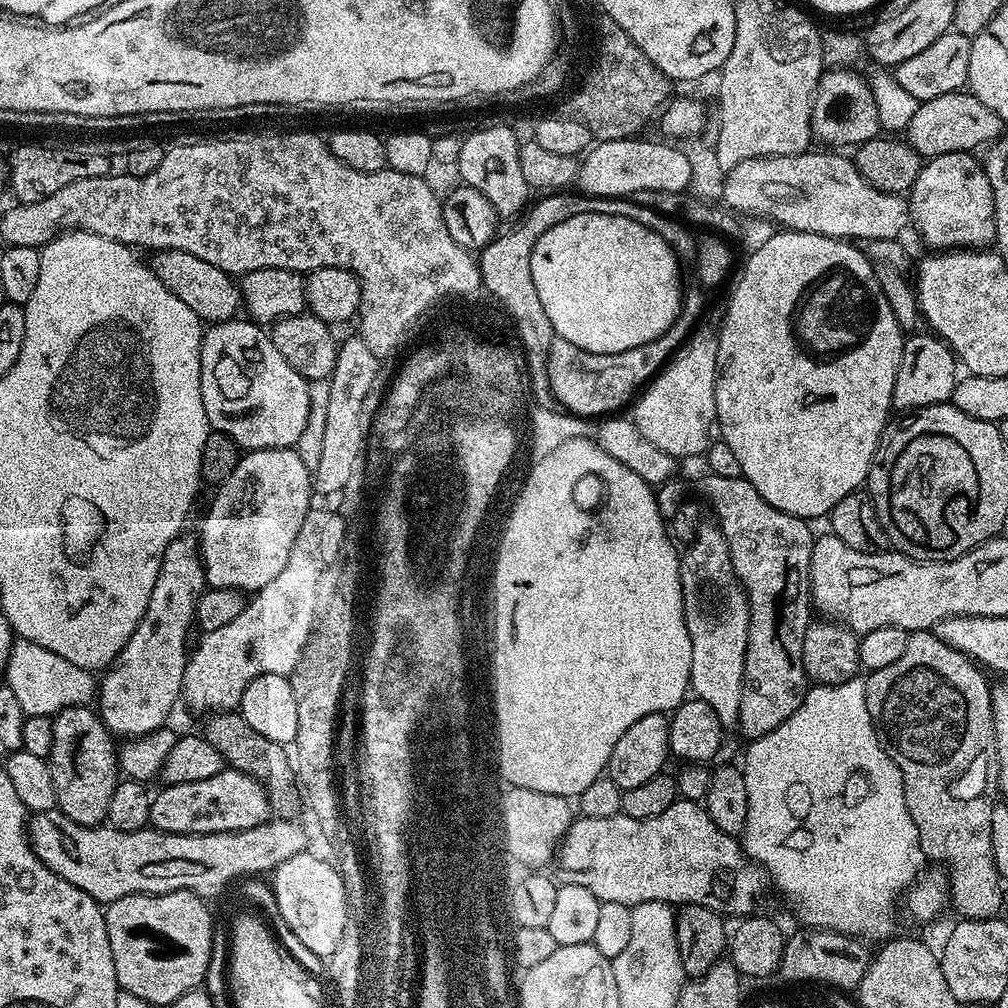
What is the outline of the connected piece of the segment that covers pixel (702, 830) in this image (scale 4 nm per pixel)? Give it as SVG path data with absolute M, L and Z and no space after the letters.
M678 798L665 813L655 818L636 819L623 813L610 818L579 817L568 828L558 852L556 867L561 883L583 886L601 903L621 902L631 908L648 901L662 901L673 906L704 905L723 916L743 918L759 909L763 895L770 888L768 874L749 859L741 841L719 829L699 801L683 798Z

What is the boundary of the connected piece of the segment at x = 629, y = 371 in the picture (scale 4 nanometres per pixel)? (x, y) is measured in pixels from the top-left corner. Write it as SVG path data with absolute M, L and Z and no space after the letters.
M634 346L634 350L622 350L616 354L616 360L584 360L580 352L572 352L572 376L548 376L548 385L555 403L567 410L573 417L596 416L604 418L616 414L619 408L633 403L634 397L655 377L656 373L668 363L666 354L660 360L652 362L652 356L634 356L642 346Z

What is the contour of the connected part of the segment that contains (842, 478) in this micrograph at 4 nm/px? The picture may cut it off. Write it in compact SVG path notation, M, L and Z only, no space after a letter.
M776 230L768 242L763 243L758 251L751 253L744 264L744 273L728 300L728 309L724 312L724 321L718 327L718 354L716 355L716 424L719 439L730 446L730 451L742 465L742 476L778 510L786 514L813 518L827 517L842 498L850 493L863 489L868 479L868 471L880 445L880 435L893 415L892 395L894 394L894 378L898 374L898 366L902 358L906 333L898 326L898 318L894 318L894 310L890 302L886 302L886 294L882 294L882 286L878 286L878 278L873 261L863 251L860 252L855 243L834 236L819 236L809 232L793 232Z

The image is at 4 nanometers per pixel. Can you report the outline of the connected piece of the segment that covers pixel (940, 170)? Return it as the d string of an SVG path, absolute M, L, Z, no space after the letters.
M951 152L950 154L942 154L941 156L931 157L921 167L918 178L914 182L911 192L907 193L908 211L910 213L911 223L916 224L916 232L929 244L932 250L984 250L995 241L996 238L996 219L994 218L994 194L990 190L990 178L986 178L984 173L984 165L977 157L970 152Z

